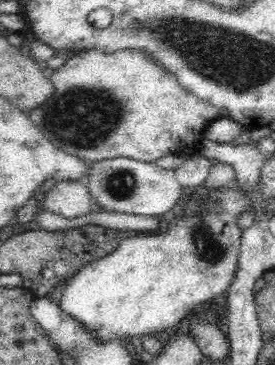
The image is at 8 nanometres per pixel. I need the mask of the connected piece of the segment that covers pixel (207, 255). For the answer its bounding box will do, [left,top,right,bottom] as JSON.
[58,185,249,341]

